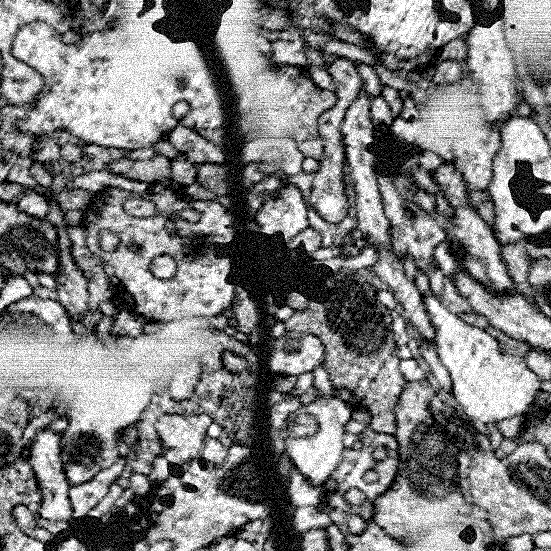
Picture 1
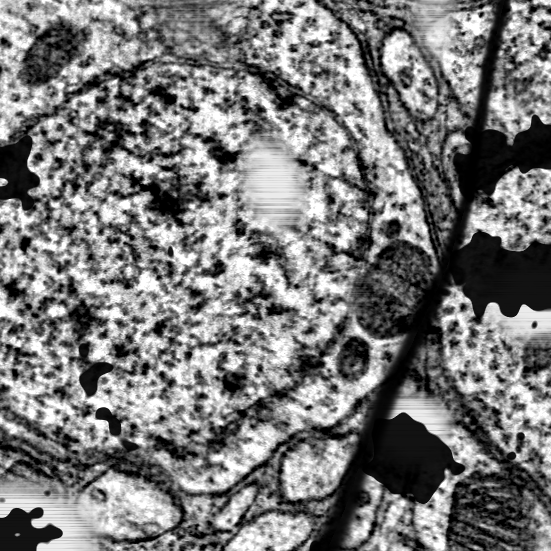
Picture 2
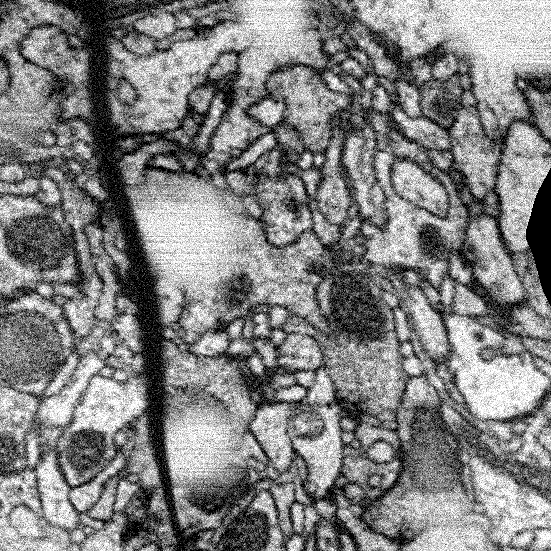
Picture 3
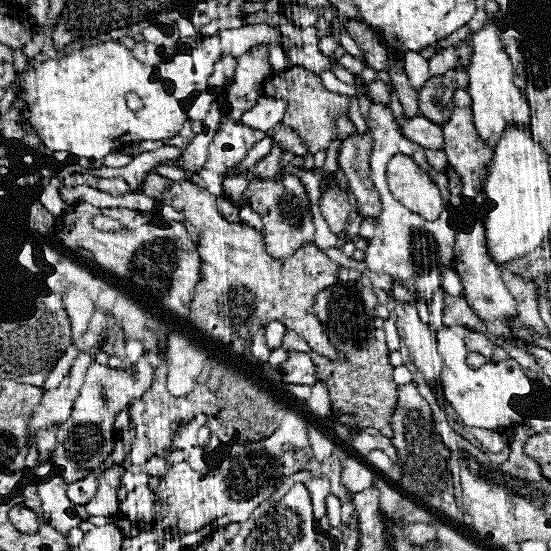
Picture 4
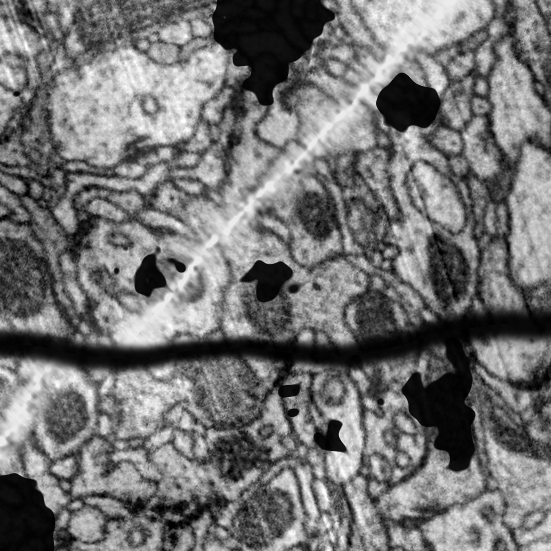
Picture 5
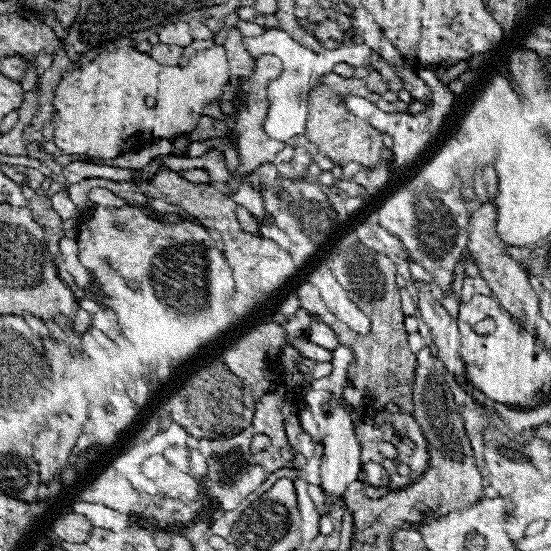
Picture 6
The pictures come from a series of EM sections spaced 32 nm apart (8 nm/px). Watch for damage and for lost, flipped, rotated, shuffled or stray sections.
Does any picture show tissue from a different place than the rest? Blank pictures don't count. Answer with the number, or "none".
2

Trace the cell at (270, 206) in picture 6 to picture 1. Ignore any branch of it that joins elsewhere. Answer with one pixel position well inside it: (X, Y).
(283, 216)

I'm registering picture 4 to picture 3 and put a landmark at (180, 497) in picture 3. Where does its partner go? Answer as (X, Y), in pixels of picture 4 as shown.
(210, 486)

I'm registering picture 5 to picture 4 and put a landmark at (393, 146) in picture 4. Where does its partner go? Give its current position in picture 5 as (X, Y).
(414, 156)

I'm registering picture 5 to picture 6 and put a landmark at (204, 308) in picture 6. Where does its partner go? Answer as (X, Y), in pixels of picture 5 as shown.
(197, 297)

